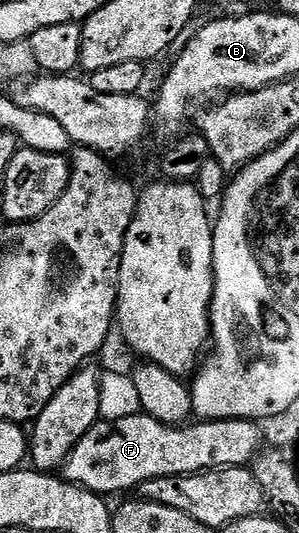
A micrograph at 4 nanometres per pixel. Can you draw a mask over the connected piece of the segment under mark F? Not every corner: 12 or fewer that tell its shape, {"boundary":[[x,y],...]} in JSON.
{"boundary":[[248,419],[99,421],[64,478],[111,497],[156,477],[246,467]]}

